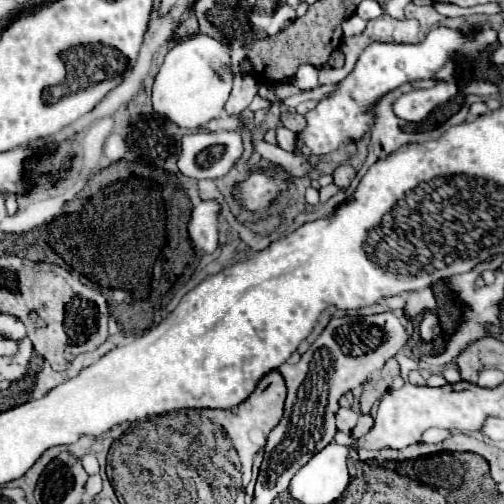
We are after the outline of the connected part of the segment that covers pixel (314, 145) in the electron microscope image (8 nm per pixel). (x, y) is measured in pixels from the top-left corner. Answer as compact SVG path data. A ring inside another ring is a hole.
M480 25L472 37L466 37L462 31L452 31L446 27L432 29L422 43L416 45L396 45L396 43L372 43L360 55L354 71L340 83L340 89L330 97L322 99L316 109L306 115L306 129L298 135L304 143L304 153L330 153L342 143L352 143L360 139L372 125L374 115L372 107L380 95L390 89L400 87L402 83L416 79L430 79L454 53L462 51L470 57L476 57L486 45L498 39L496 31L488 25Z

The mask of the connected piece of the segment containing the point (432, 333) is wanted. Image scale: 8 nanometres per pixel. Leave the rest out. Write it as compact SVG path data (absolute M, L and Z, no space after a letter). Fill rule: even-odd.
M426 313L424 315L424 321L418 329L418 337L428 343L428 341L434 341L438 335L442 333L442 327L440 327L440 321L438 321L438 315L436 313Z

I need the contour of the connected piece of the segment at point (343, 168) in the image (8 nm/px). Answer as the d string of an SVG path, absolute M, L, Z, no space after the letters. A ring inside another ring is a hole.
M340 163L340 165L334 169L334 173L332 173L334 183L336 183L340 189L346 189L346 187L350 185L350 181L354 179L354 175L356 175L356 169L354 169L350 163Z

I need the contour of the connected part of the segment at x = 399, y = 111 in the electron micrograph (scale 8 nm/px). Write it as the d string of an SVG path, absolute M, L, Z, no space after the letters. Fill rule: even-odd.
M438 83L432 89L420 89L420 91L410 91L410 93L400 95L392 103L392 111L394 111L394 115L398 115L398 119L418 123L434 107L448 101L452 95L456 95L454 83Z

